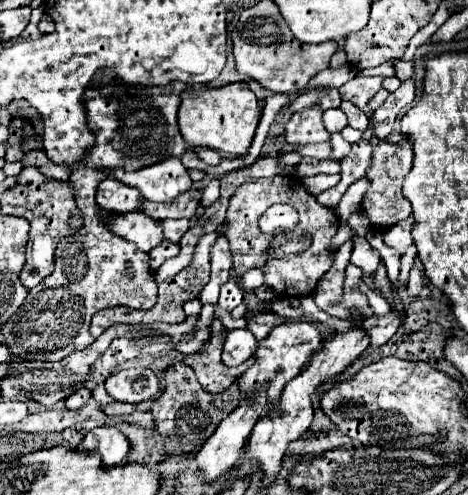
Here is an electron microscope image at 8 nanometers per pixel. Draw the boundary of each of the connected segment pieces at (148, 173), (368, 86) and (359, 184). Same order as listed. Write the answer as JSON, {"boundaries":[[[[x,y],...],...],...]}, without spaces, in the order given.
{"boundaries":[[[[166,159],[162,165],[150,165],[150,169],[140,169],[138,173],[112,169],[112,175],[126,185],[138,187],[148,201],[174,201],[192,187],[192,179],[180,159]]],[[[358,75],[354,79],[350,79],[348,83],[344,83],[338,91],[340,91],[340,97],[342,99],[348,99],[350,103],[354,103],[356,107],[362,107],[368,117],[372,115],[370,109],[366,109],[366,101],[382,89],[382,79],[384,77],[364,77],[364,75]]],[[[362,177],[362,179],[358,179],[356,183],[352,183],[352,185],[348,187],[348,191],[344,193],[342,201],[340,201],[338,207],[336,207],[336,215],[338,215],[340,221],[348,221],[348,217],[350,217],[354,211],[360,209],[362,197],[366,195],[368,189],[370,189],[368,177]]]]}

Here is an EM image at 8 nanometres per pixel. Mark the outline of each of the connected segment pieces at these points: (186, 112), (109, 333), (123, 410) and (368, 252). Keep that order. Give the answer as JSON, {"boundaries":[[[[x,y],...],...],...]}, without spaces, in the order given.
{"boundaries":[[[[238,81],[224,87],[194,85],[182,91],[180,99],[178,127],[188,147],[208,147],[232,157],[240,157],[248,151],[262,113],[262,107],[258,107],[258,99],[248,89],[248,83]]],[[[110,325],[92,345],[88,345],[82,351],[74,351],[68,357],[64,357],[62,361],[14,361],[14,367],[10,369],[6,381],[2,383],[2,399],[22,399],[22,401],[38,401],[44,407],[52,407],[58,401],[64,401],[66,397],[70,397],[72,393],[76,393],[82,385],[84,379],[90,375],[92,365],[96,363],[96,359],[108,349],[108,345],[112,343],[114,337],[124,337],[128,333],[132,333],[134,325]]],[[[112,401],[106,409],[102,409],[108,415],[116,415],[116,417],[124,417],[130,415],[132,411],[136,411],[136,405],[128,405],[128,403],[120,403],[120,401]]],[[[354,237],[354,249],[350,263],[360,267],[364,273],[372,273],[380,263],[380,253],[370,247],[366,237]]]]}

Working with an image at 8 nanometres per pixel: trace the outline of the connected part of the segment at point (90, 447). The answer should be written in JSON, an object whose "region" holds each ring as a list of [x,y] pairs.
{"region":[[[106,425],[88,431],[80,447],[86,453],[98,453],[102,457],[104,469],[114,469],[122,465],[130,449],[124,433],[120,433],[116,427],[106,427]]]}

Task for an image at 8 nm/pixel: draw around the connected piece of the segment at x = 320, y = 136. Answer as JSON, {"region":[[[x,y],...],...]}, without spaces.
{"region":[[[304,109],[300,113],[294,113],[286,123],[284,139],[296,145],[326,143],[330,139],[330,133],[324,129],[322,109]]]}

